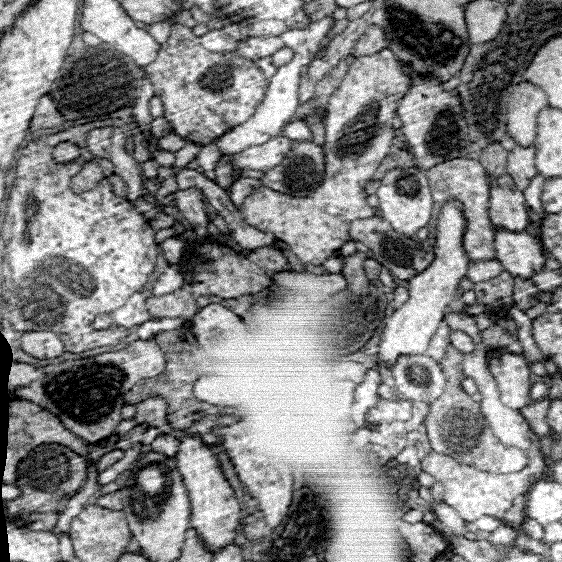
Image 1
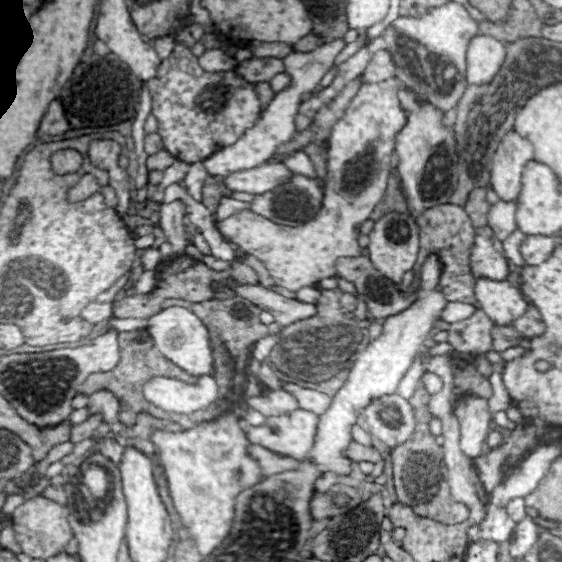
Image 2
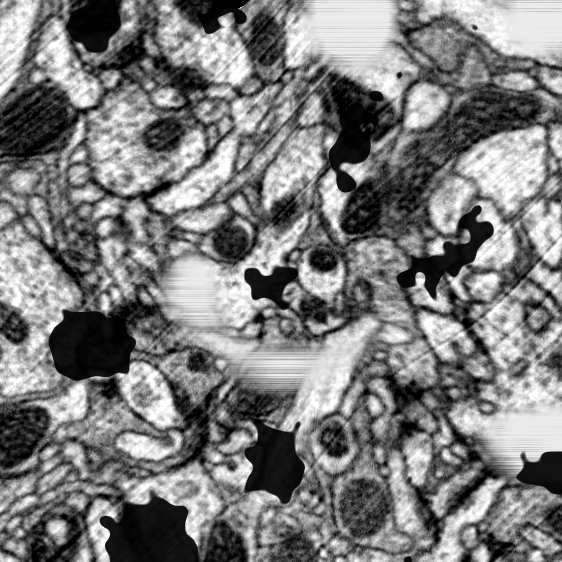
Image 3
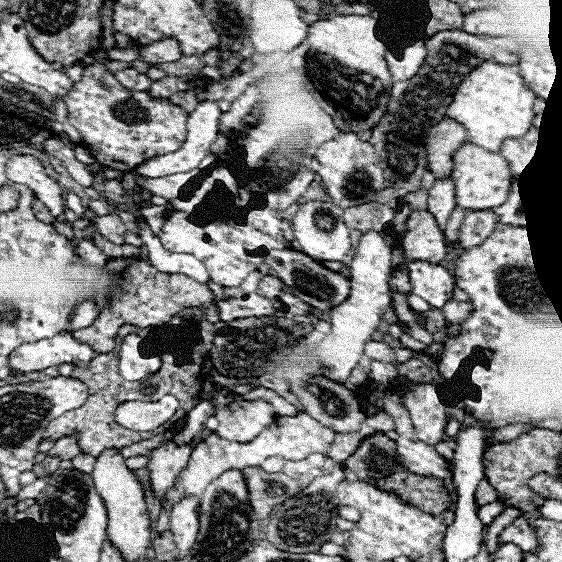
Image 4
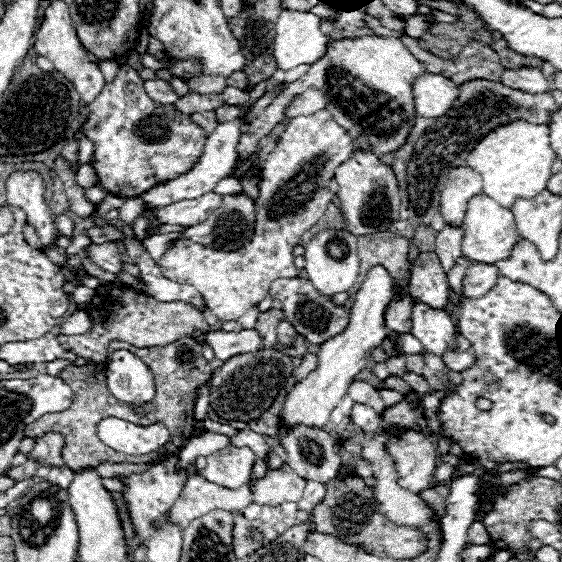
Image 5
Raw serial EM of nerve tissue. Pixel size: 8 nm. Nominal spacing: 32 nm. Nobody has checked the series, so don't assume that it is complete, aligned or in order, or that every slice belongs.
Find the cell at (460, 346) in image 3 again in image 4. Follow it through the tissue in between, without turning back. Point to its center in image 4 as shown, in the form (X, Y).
(431, 282)

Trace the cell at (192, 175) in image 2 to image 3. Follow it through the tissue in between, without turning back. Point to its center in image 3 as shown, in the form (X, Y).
(137, 215)

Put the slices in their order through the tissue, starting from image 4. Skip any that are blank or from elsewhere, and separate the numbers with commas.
4, 5, 1, 2, 3

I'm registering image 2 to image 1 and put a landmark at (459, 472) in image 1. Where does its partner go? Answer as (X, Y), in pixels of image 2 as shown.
(416, 521)

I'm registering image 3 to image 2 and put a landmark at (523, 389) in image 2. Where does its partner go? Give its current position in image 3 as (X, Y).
(467, 428)

